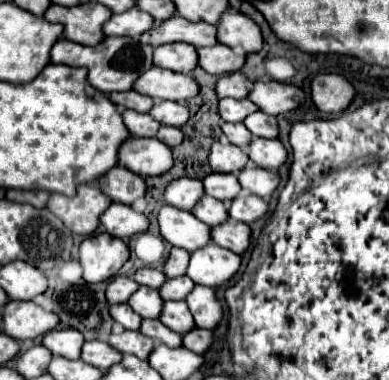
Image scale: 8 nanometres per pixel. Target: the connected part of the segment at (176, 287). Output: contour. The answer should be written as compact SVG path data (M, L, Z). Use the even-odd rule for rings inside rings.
M179 276L173 280L167 280L159 294L163 300L185 300L185 296L195 288L195 282L189 280L189 276Z

